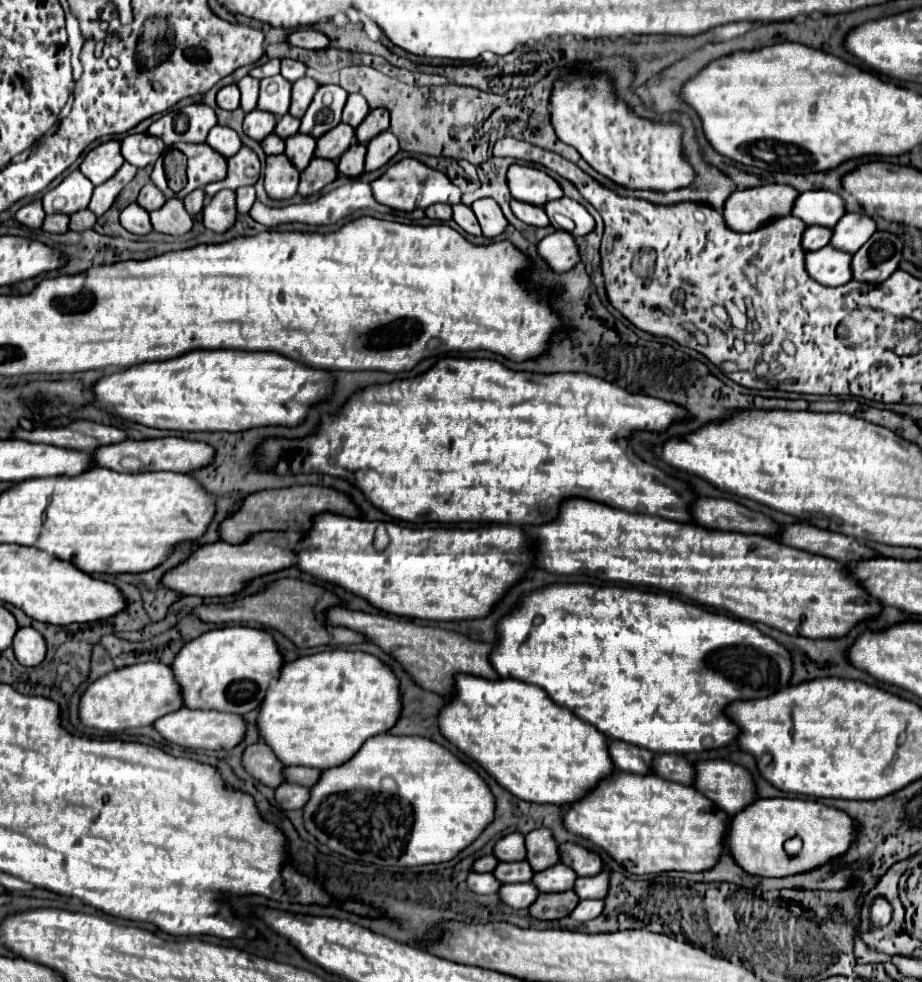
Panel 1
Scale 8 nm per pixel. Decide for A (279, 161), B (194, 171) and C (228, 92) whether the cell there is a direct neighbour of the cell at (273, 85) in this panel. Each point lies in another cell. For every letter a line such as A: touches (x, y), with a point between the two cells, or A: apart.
A: apart
B: apart
C: apart

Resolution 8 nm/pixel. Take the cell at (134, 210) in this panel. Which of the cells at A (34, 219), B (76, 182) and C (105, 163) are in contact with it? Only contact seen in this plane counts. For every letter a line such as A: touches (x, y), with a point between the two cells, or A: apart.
A: apart
B: apart
C: apart

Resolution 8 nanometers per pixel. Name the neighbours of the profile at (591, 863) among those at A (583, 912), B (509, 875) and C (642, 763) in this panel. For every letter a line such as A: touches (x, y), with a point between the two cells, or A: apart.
A: apart
B: apart
C: apart

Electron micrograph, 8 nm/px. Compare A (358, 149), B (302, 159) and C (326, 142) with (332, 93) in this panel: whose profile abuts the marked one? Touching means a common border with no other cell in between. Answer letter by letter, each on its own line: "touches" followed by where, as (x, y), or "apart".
A: apart
B: touches (308, 135)
C: touches (329, 130)

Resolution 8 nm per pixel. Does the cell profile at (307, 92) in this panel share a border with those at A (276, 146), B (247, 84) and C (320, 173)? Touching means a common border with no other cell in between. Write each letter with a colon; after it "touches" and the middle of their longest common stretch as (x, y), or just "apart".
A: apart
B: apart
C: apart

